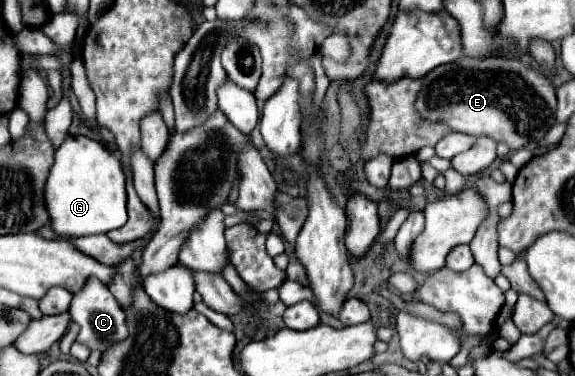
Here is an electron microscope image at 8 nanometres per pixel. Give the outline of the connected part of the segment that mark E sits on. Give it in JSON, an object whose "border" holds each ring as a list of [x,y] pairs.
{"border":[[[460,58],[452,64],[444,64],[434,68],[422,78],[422,94],[418,94],[416,110],[424,120],[444,122],[454,132],[472,134],[472,136],[488,136],[496,142],[506,142],[510,150],[518,150],[528,144],[540,142],[546,132],[556,122],[556,88],[554,84],[540,72],[526,66],[520,60],[498,60],[498,58]]]}

